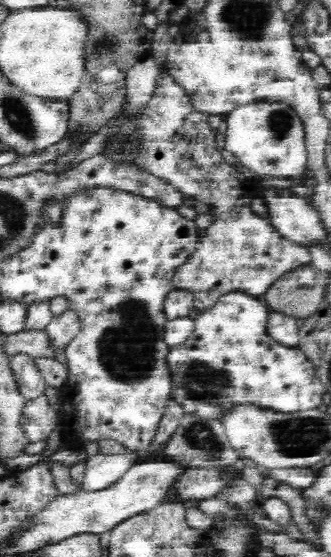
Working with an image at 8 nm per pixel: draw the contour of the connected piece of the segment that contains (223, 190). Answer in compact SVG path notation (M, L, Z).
M166 63L159 64L159 72L153 94L145 106L138 108L137 112L129 117L127 99L118 108L117 120L120 123L105 134L102 139L99 153L107 160L113 160L114 164L133 165L141 171L153 174L154 177L175 186L184 196L191 196L196 201L201 200L203 204L211 206L214 210L209 214L210 225L206 227L203 234L199 236L199 242L195 246L193 254L186 259L185 263L177 268L172 286L177 290L187 290L193 294L194 308L204 311L213 307L215 302L223 294L230 291L249 294L254 298L265 295L265 292L278 280L279 277L292 272L300 267L310 265L312 262L311 253L307 247L295 244L283 238L268 218L261 218L252 209L252 200L261 197L252 179L247 180L245 175L239 173L235 166L227 164L217 150L215 144L216 134L207 121L209 114L195 110L189 95L185 89L169 73Z

